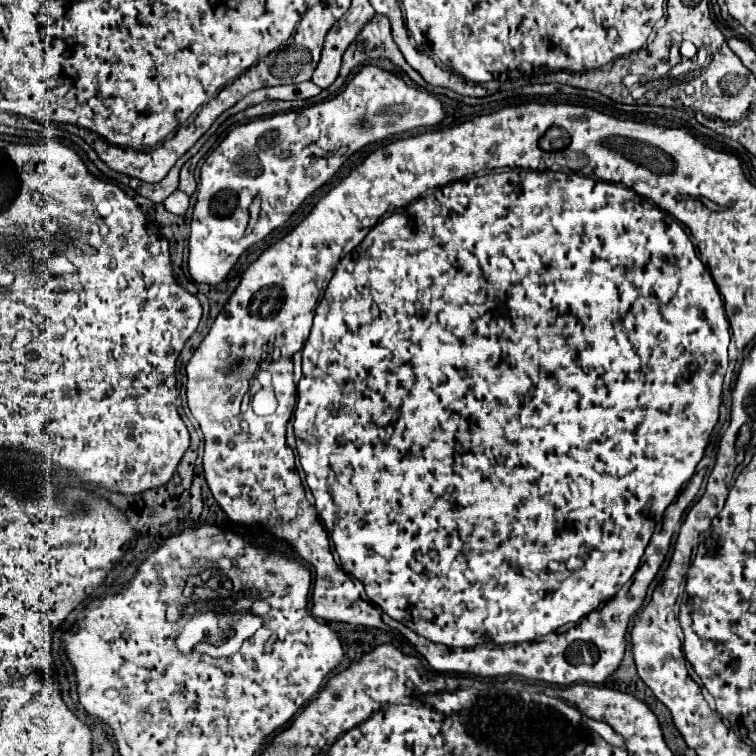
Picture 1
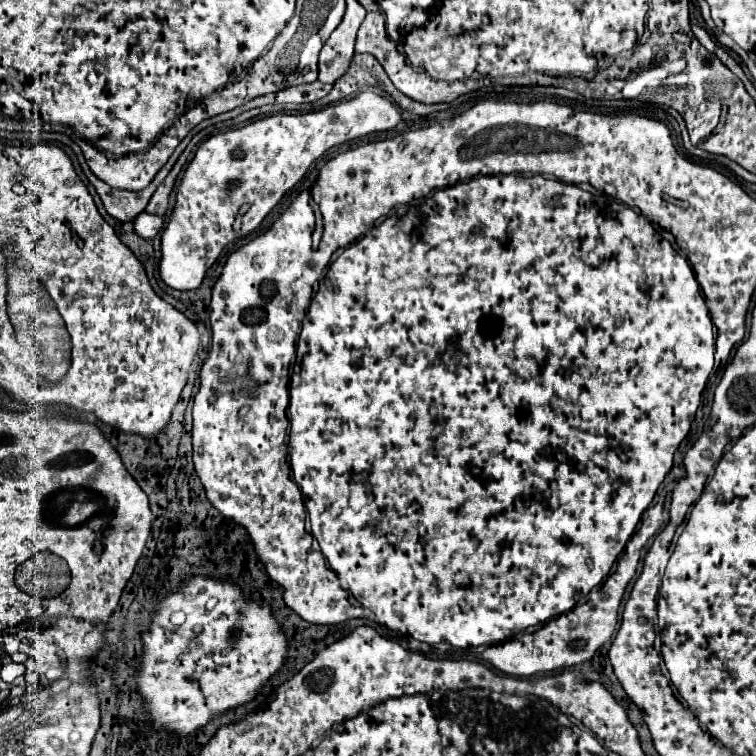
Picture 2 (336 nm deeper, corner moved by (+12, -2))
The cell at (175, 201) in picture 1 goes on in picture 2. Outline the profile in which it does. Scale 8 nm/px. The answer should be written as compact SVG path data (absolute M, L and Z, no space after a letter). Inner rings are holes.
M142 212L140 216L134 218L134 232L140 236L140 238L154 238L160 228L164 224L164 218L162 216L156 216L156 214L148 214L148 212Z

